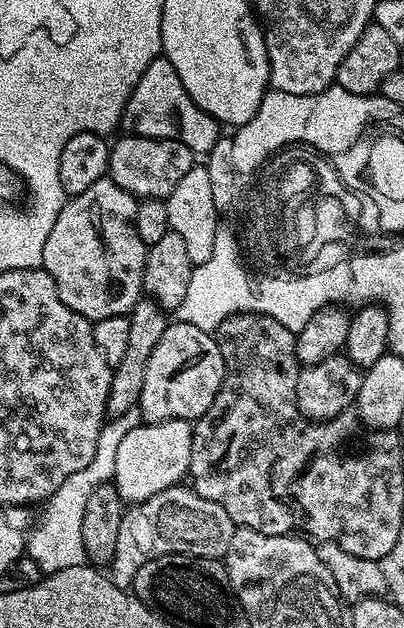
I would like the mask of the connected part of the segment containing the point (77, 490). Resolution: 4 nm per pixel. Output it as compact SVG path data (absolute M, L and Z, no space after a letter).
M137 407L128 410L128 414L107 419L100 430L92 462L88 462L84 470L76 470L76 474L64 478L60 490L56 490L41 505L42 513L39 516L37 513L36 523L30 535L26 537L25 551L27 557L31 556L34 559L39 573L59 572L68 570L68 566L87 563L84 538L80 534L80 526L84 526L84 506L92 495L92 490L96 490L96 486L113 481L116 470L116 446L120 446L120 441L124 438L124 434L128 434L128 430L138 427L141 423L143 423L142 413Z

